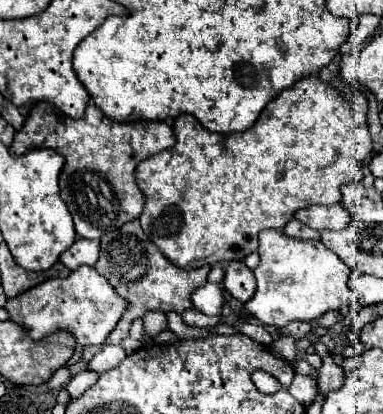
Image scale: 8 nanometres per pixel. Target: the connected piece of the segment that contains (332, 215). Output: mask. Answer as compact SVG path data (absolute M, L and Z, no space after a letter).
M332 204L308 206L304 210L298 210L294 218L316 230L342 230L352 220L352 214L348 212L348 208L344 208L344 204Z

